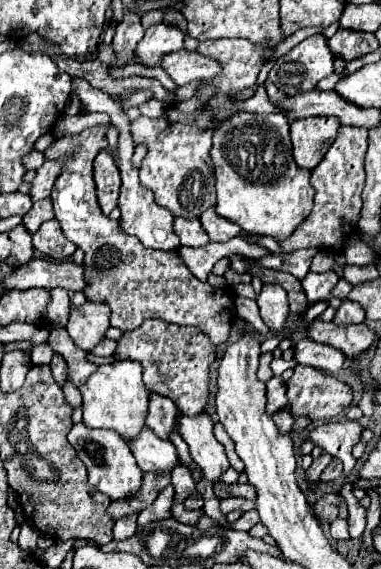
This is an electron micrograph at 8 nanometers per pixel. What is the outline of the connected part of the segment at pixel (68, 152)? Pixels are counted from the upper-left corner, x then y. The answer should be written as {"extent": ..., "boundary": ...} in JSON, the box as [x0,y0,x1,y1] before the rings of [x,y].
{"extent":[43,124,235,346],"boundary":[[[99,124],[99,126],[87,128],[79,134],[63,134],[59,138],[55,138],[55,142],[43,152],[45,160],[65,158],[65,164],[61,166],[61,174],[57,176],[55,186],[51,190],[51,202],[53,202],[55,218],[59,220],[63,234],[71,242],[75,242],[77,248],[81,248],[85,252],[83,268],[87,272],[89,286],[83,290],[83,294],[87,296],[87,300],[99,300],[99,302],[109,304],[111,306],[111,326],[115,326],[123,332],[133,330],[135,326],[141,326],[141,322],[147,318],[163,318],[163,320],[169,318],[169,322],[175,322],[179,326],[203,328],[203,332],[207,332],[207,336],[211,338],[211,342],[215,346],[225,342],[229,338],[231,318],[235,316],[233,290],[229,286],[213,288],[211,284],[203,284],[189,272],[189,268],[183,264],[183,260],[177,256],[177,252],[145,248],[143,244],[139,244],[139,240],[125,234],[119,228],[119,222],[101,214],[101,208],[97,204],[97,194],[95,194],[95,182],[93,182],[93,160],[101,150],[109,148],[107,138],[105,138],[107,128],[109,128],[109,124]]]}

